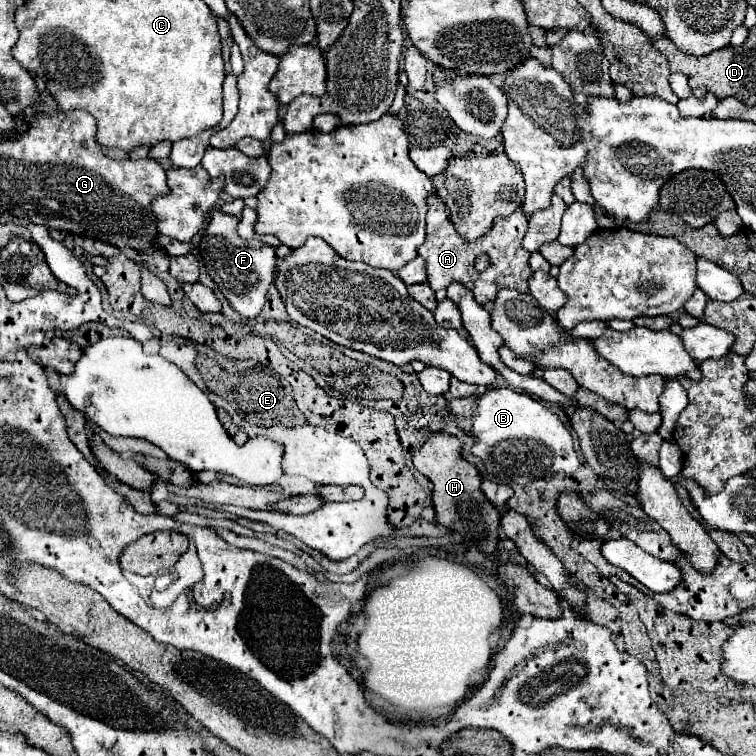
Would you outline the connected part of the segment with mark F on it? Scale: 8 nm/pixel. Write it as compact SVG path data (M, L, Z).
M214 210L210 214L210 224L208 224L208 228L206 228L204 236L202 236L202 242L200 242L200 256L202 256L202 262L204 262L210 278L216 282L220 292L230 300L232 308L236 312L240 312L244 318L252 320L264 308L266 292L274 284L274 278L276 278L276 260L278 258L276 258L276 250L270 244L264 244L260 240L244 240L244 238L240 238L238 232L236 232L238 222L240 222L238 216L228 216L224 212Z

